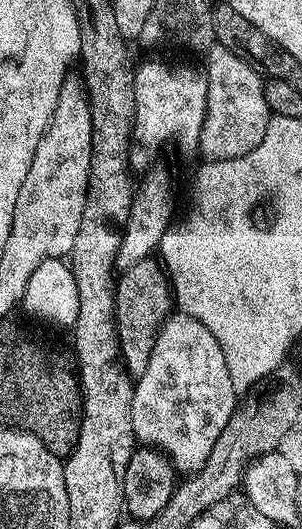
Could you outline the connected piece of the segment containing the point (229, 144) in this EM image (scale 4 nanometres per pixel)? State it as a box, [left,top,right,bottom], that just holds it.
[199,43,271,161]

